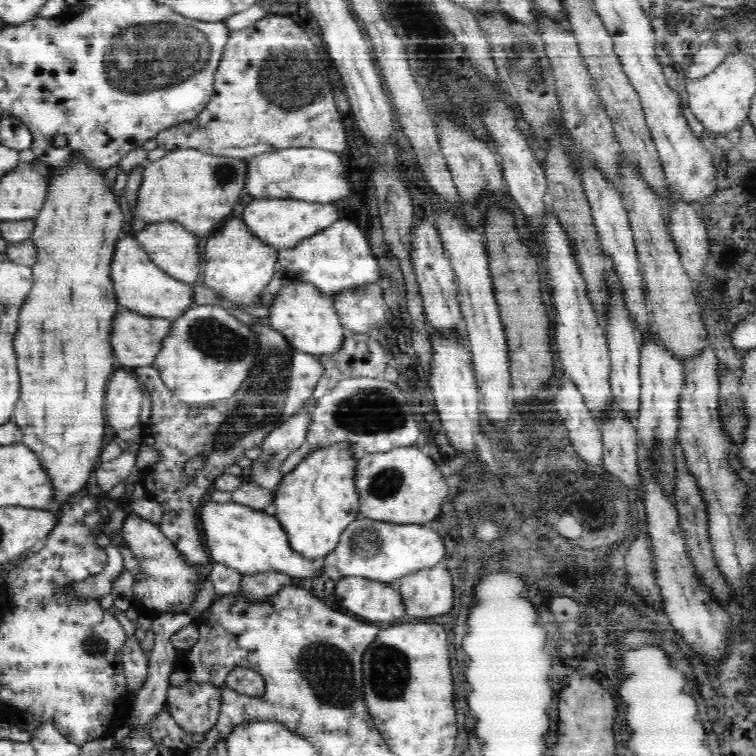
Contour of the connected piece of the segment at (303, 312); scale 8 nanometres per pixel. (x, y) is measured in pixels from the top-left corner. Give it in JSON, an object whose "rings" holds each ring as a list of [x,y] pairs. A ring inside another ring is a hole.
{"rings":[[[294,282],[282,286],[271,304],[270,328],[282,335],[289,346],[302,354],[320,360],[342,350],[346,341],[345,328],[341,325],[331,300],[320,294],[314,287],[304,282]]]}

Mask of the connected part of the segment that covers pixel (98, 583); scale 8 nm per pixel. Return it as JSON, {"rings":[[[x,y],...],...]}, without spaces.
{"rings":[[[113,543],[102,544],[102,548],[107,554],[106,568],[101,573],[59,586],[57,592],[61,598],[65,598],[67,602],[99,604],[101,598],[110,594],[111,585],[122,572],[123,564],[120,553]]]}

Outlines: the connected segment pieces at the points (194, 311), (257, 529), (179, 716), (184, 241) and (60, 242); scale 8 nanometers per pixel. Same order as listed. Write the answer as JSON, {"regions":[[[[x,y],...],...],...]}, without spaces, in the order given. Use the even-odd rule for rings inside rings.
{"regions":[[[[221,305],[192,306],[172,323],[174,332],[165,341],[156,370],[174,399],[192,411],[202,411],[236,397],[259,365],[262,347],[258,331]]],[[[209,501],[200,510],[210,554],[218,564],[233,568],[243,575],[284,574],[298,580],[316,580],[322,576],[334,575],[328,567],[316,564],[316,558],[307,557],[292,548],[288,533],[280,520],[268,513],[258,512],[235,502],[218,504]]],[[[190,679],[182,684],[172,684],[170,680],[167,686],[165,712],[170,715],[175,726],[185,733],[206,734],[214,729],[222,714],[222,696],[224,696],[222,685]]],[[[170,222],[150,224],[146,225],[142,231],[139,231],[135,239],[145,254],[148,255],[150,262],[168,276],[185,283],[198,282],[200,264],[202,264],[198,237],[190,234],[185,228],[180,228],[178,224],[170,224]]],[[[78,162],[70,171],[65,171],[62,175],[51,174],[51,180],[48,188],[48,198],[42,212],[36,216],[32,241],[36,245],[38,258],[36,264],[31,266],[33,272],[34,286],[30,292],[30,296],[20,308],[19,327],[16,332],[16,356],[17,369],[21,377],[21,396],[16,411],[14,412],[10,423],[16,424],[20,429],[22,436],[21,444],[32,451],[37,458],[37,462],[41,466],[41,471],[47,476],[49,484],[51,484],[51,497],[54,503],[53,512],[57,521],[65,514],[65,509],[73,504],[78,496],[82,496],[82,492],[87,492],[88,482],[94,474],[94,470],[99,467],[100,456],[105,450],[104,438],[106,438],[106,404],[107,404],[107,387],[111,377],[115,374],[114,362],[116,357],[112,348],[112,326],[118,312],[120,311],[118,301],[116,300],[114,281],[112,281],[112,262],[114,262],[114,254],[116,254],[116,246],[119,243],[121,230],[124,230],[124,215],[122,213],[121,204],[116,201],[112,193],[112,188],[108,186],[106,177],[97,176],[94,171],[90,171],[86,164]]]]}

